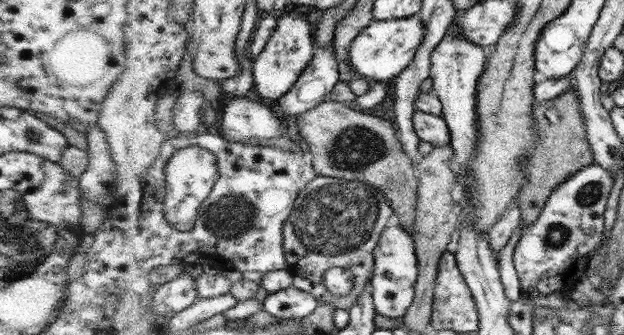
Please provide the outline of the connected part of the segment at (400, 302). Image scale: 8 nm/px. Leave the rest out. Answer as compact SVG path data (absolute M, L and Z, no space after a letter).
M386 227L375 250L376 270L373 280L375 286L376 312L386 318L405 317L412 302L415 301L415 284L419 276L418 251L415 241L403 227Z

